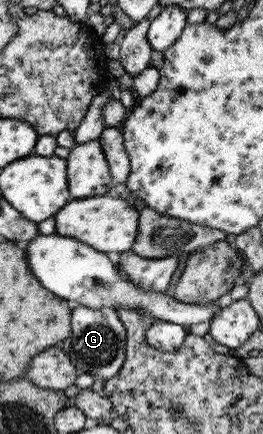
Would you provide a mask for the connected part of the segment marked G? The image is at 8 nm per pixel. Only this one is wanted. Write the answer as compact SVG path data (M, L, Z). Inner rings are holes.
M78 305L71 311L72 334L64 341L64 345L60 345L60 349L64 347L64 352L76 367L78 375L88 373L100 380L114 377L124 363L127 343L127 331L118 317L118 312L108 307L90 309L86 305Z

